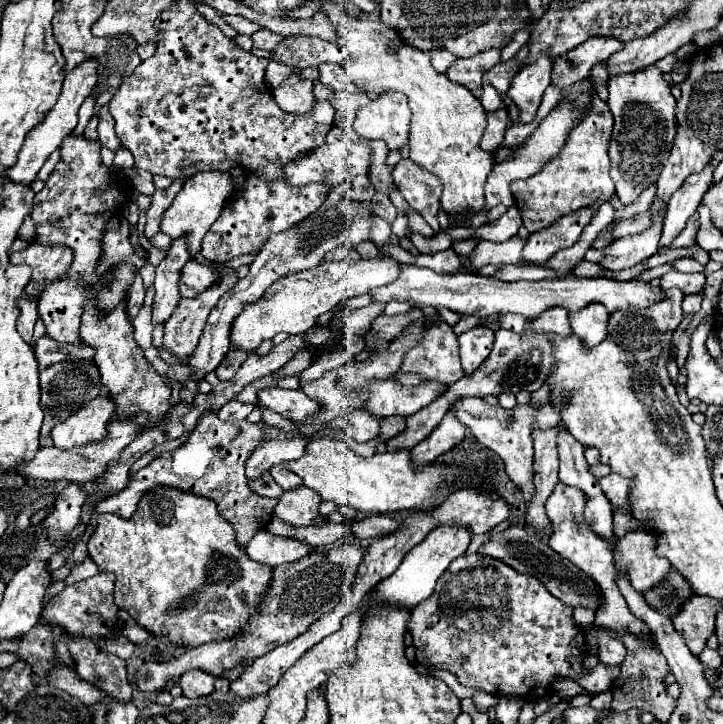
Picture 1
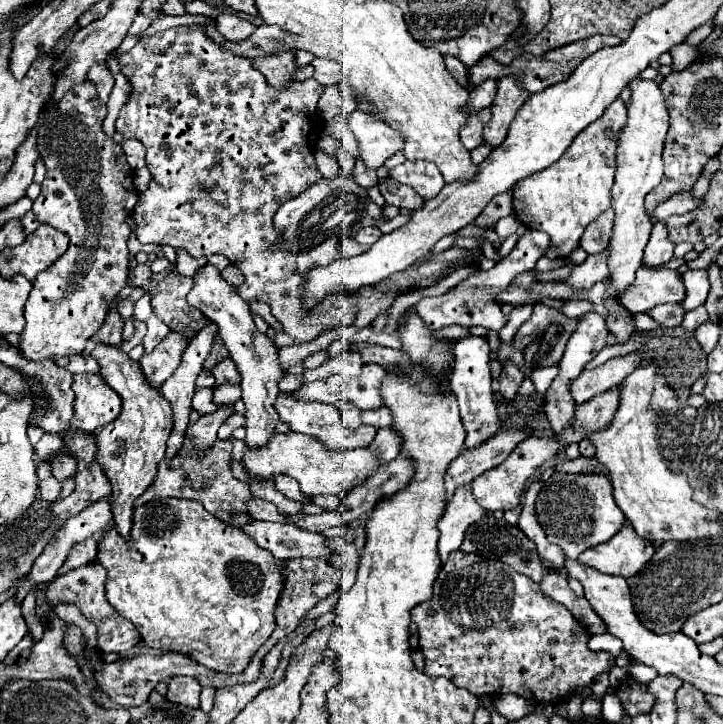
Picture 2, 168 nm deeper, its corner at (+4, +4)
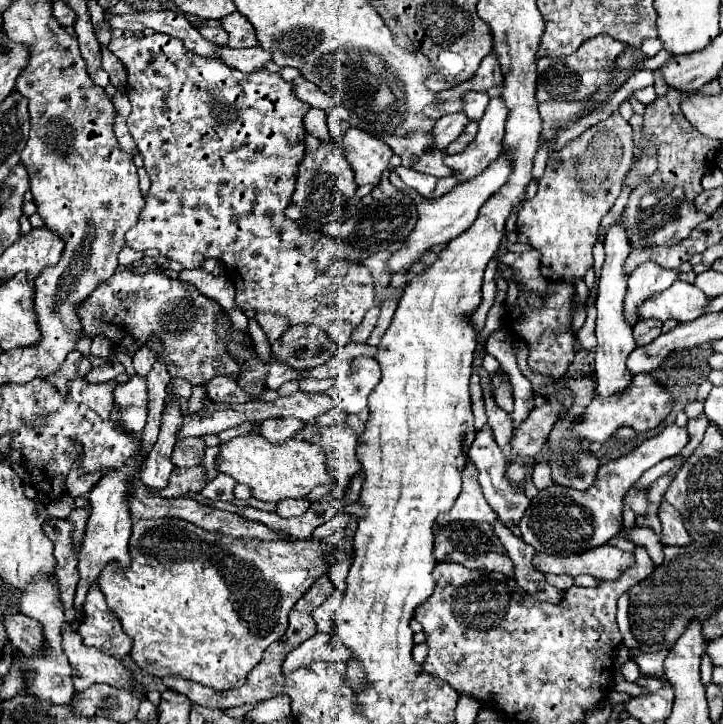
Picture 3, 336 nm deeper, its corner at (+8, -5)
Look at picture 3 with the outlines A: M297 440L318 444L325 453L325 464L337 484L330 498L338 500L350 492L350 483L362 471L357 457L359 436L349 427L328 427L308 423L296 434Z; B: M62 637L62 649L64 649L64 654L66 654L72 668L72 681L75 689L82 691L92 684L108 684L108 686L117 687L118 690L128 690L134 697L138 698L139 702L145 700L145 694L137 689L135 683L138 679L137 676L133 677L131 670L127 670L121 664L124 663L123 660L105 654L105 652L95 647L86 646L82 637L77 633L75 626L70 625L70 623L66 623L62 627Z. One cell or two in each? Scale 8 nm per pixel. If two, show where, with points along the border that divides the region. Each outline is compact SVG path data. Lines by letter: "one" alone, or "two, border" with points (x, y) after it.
A: one
B: one

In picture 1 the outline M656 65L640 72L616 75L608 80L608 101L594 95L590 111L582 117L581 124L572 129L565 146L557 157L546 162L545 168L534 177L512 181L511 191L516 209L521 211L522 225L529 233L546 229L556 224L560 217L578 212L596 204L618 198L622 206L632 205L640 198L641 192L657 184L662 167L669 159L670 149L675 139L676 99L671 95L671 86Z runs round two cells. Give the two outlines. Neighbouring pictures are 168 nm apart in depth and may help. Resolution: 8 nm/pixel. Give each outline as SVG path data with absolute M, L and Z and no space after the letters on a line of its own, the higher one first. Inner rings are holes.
M656 65L643 69L640 72L616 75L608 80L608 101L611 114L614 117L612 139L609 155L611 161L610 177L616 185L615 197L622 206L632 205L640 198L641 192L657 184L662 167L669 159L670 149L675 139L676 99L671 95L671 86L664 79L664 74Z
M594 95L590 111L582 117L581 124L572 129L565 146L557 157L546 162L545 168L534 177L512 181L511 191L515 198L516 209L521 211L522 225L529 233L546 229L556 224L560 217L578 212L596 204L608 202L615 197L616 185L610 177L610 141L614 117L609 104Z

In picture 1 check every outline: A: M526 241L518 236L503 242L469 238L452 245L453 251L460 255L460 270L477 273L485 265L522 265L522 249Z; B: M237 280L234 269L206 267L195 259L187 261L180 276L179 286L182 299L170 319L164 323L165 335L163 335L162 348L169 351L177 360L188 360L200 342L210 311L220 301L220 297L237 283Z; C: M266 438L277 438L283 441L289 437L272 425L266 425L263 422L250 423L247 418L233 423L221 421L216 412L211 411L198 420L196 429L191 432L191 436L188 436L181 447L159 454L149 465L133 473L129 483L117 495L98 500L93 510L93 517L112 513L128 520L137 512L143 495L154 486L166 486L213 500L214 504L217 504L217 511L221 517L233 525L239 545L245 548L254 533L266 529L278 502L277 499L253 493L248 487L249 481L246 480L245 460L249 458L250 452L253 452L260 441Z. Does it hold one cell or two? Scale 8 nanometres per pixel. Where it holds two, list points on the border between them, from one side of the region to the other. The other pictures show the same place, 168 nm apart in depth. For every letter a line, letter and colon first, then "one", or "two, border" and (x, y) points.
A: two, border (480, 240), (468, 254), (460, 256)
B: two, border (214, 269), (220, 275), (214, 284), (194, 298), (182, 298)
C: one

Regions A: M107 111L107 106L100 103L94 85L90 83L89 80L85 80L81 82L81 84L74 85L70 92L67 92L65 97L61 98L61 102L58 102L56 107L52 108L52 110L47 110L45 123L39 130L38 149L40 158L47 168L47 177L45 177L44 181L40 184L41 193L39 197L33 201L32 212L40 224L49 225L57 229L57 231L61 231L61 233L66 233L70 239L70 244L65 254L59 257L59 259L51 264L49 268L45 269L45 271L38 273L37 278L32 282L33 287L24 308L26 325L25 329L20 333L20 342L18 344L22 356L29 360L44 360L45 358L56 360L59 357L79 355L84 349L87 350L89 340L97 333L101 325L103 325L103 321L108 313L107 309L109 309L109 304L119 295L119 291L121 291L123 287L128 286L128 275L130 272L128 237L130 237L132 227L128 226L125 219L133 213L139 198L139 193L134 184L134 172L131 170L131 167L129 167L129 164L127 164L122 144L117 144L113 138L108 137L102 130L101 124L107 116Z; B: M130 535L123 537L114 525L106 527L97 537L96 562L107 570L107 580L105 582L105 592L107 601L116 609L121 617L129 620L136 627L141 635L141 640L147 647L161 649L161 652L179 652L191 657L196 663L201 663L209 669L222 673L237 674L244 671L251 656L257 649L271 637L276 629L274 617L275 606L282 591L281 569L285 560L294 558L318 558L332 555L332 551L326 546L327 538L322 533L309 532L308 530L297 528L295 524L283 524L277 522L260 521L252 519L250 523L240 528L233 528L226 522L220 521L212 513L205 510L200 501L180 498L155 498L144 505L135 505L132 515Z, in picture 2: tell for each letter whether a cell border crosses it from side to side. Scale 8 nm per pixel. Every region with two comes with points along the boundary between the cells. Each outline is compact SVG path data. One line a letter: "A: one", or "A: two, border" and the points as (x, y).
A: one
B: two, border (239, 528), (259, 547), (266, 548), (276, 558), (284, 561)

